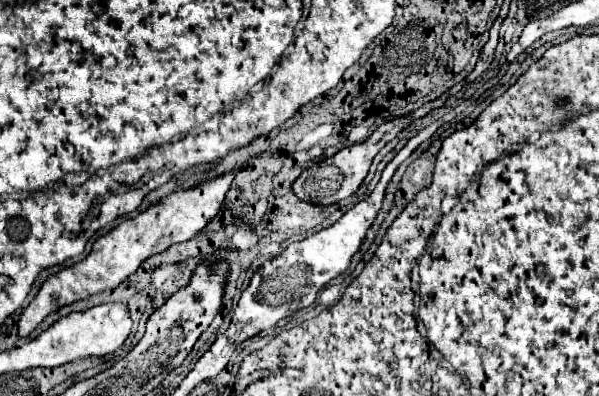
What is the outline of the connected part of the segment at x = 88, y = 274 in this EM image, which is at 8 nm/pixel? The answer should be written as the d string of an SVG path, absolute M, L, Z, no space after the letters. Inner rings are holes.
M224 172L222 176L208 178L184 192L172 192L172 194L160 198L156 204L148 206L138 216L134 216L130 220L122 220L114 230L100 236L94 242L92 252L84 260L80 260L68 268L62 268L60 272L48 276L42 282L34 300L20 314L20 320L18 320L20 336L28 336L50 312L58 310L60 306L72 304L80 298L94 294L94 292L116 288L122 280L126 280L130 274L134 274L146 258L164 252L170 244L186 242L186 240L194 238L216 216L232 180L234 180L234 172Z

